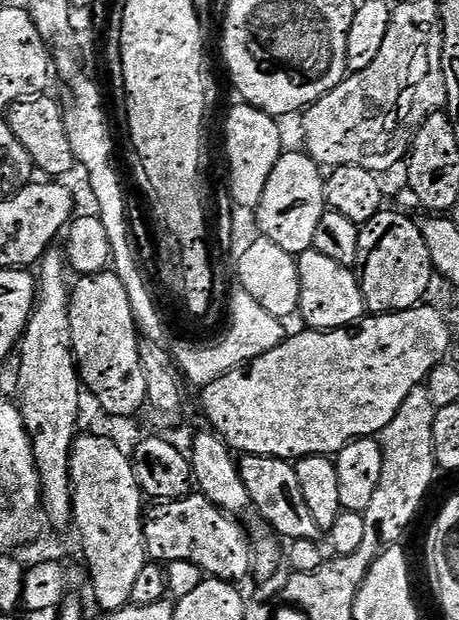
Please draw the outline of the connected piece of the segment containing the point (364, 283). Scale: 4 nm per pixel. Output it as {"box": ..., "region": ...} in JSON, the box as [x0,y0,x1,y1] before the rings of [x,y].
{"box":[357,209,435,315],"region":[[[382,209],[371,221],[360,224],[357,267],[366,308],[374,315],[391,315],[418,306],[430,294],[429,283],[435,276],[427,241],[417,227],[417,219],[408,219],[401,209]]]}

